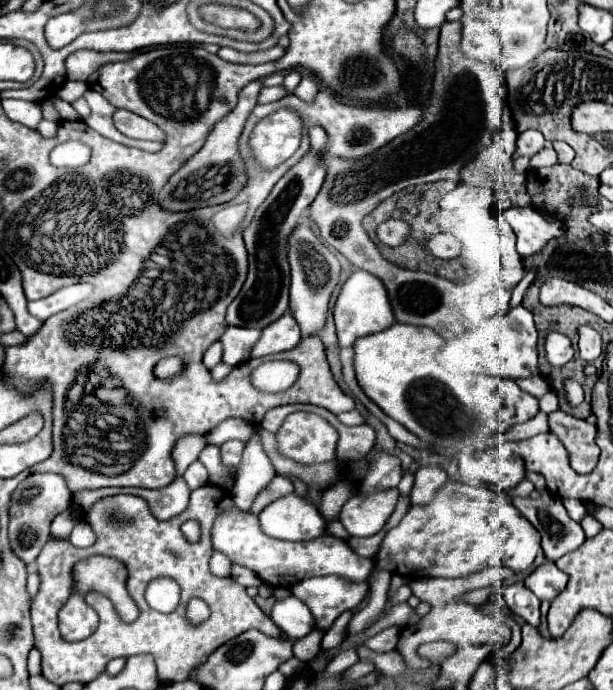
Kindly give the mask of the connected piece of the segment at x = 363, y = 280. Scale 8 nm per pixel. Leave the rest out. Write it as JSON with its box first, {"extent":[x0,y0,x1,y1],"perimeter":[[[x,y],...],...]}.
{"extent":[333,270,395,348],"perimeter":[[[365,270],[353,272],[349,276],[349,280],[343,284],[337,304],[335,304],[333,318],[335,318],[341,348],[353,346],[357,338],[381,332],[385,328],[389,328],[391,324],[395,324],[395,316],[393,316],[393,310],[389,308],[389,296],[385,292],[385,286],[381,284],[381,280],[377,280],[373,274],[369,274]]]}

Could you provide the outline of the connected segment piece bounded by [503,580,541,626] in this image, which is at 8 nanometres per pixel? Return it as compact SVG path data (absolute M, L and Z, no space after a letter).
M519 580L519 582L511 584L511 586L505 586L503 594L505 594L507 608L513 614L519 614L531 626L539 626L541 600L537 600L537 596L533 596L533 592L529 592L529 588L525 588L523 580Z

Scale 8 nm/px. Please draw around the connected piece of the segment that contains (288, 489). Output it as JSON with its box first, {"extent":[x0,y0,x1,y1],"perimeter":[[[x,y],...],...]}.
{"extent":[251,478,293,514],"perimeter":[[[275,478],[273,484],[269,484],[269,488],[265,488],[265,492],[261,492],[261,496],[257,496],[257,500],[251,506],[253,514],[259,514],[267,504],[271,504],[273,500],[287,496],[293,492],[293,484],[287,478]]]}

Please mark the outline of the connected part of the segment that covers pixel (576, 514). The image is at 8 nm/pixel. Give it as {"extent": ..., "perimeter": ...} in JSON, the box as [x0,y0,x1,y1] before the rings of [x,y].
{"extent":[562,498,587,522],"perimeter":[[[567,498],[562,499],[562,503],[569,516],[576,522],[581,522],[581,520],[587,515],[585,504],[580,500]]]}

